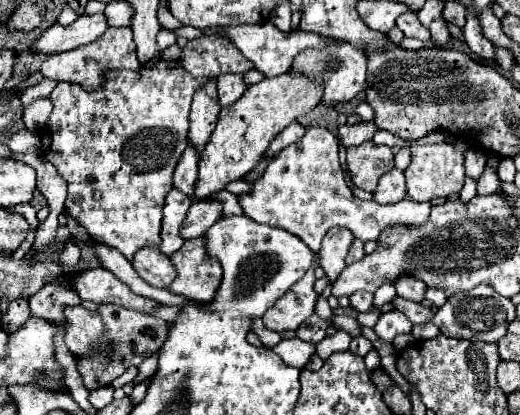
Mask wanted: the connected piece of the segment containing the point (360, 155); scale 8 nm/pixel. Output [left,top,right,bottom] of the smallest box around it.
[347,140,395,192]

